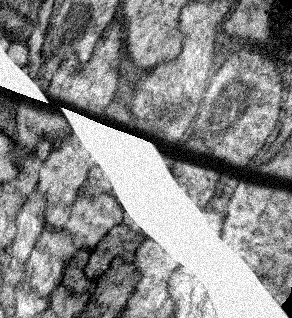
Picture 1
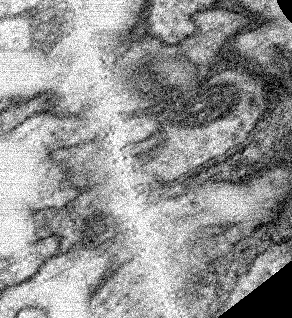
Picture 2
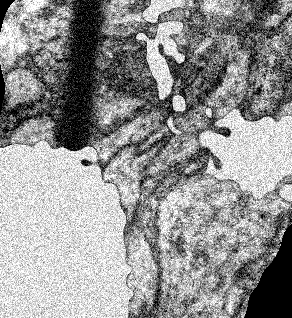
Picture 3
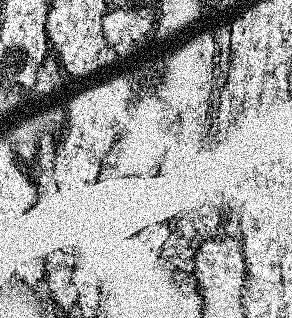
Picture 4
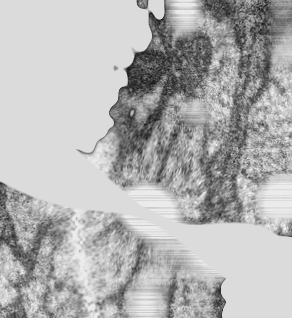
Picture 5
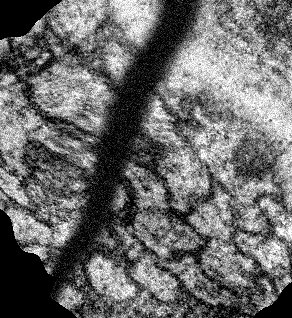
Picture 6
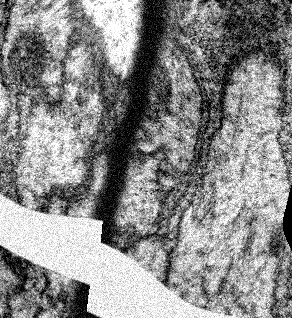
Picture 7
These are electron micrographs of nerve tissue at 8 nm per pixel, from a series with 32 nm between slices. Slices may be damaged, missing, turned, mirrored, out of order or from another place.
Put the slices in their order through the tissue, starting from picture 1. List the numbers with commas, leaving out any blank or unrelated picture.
1, 4, 7, 5, 3, 2, 6

